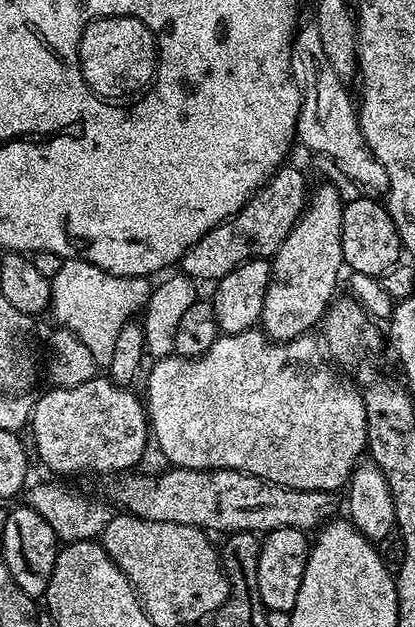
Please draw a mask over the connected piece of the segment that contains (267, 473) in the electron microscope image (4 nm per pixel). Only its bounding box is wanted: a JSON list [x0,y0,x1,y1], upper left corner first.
[145,330,367,492]

